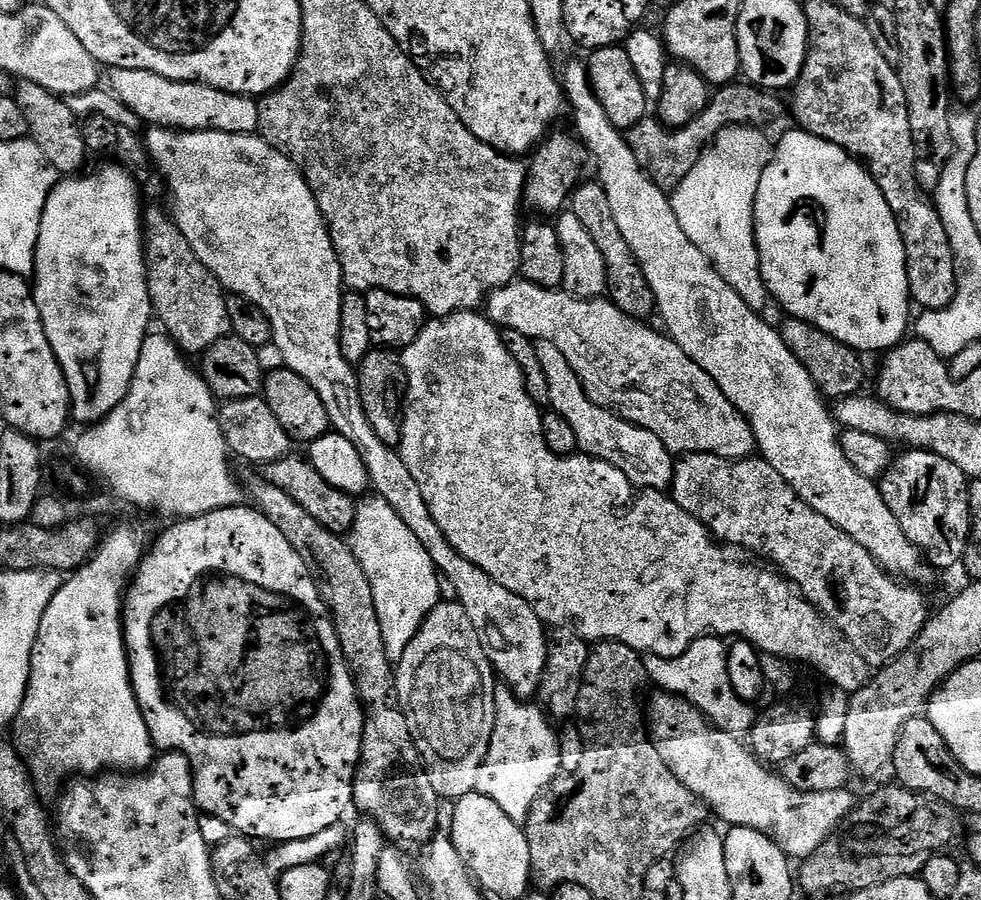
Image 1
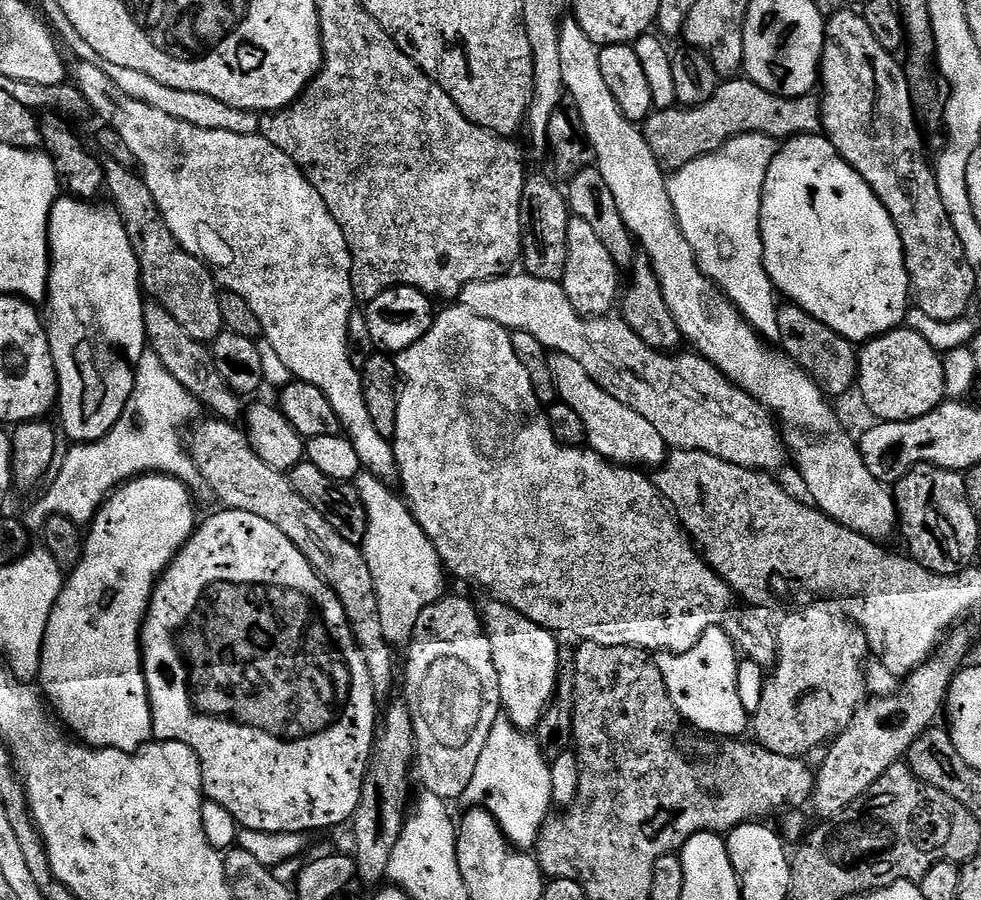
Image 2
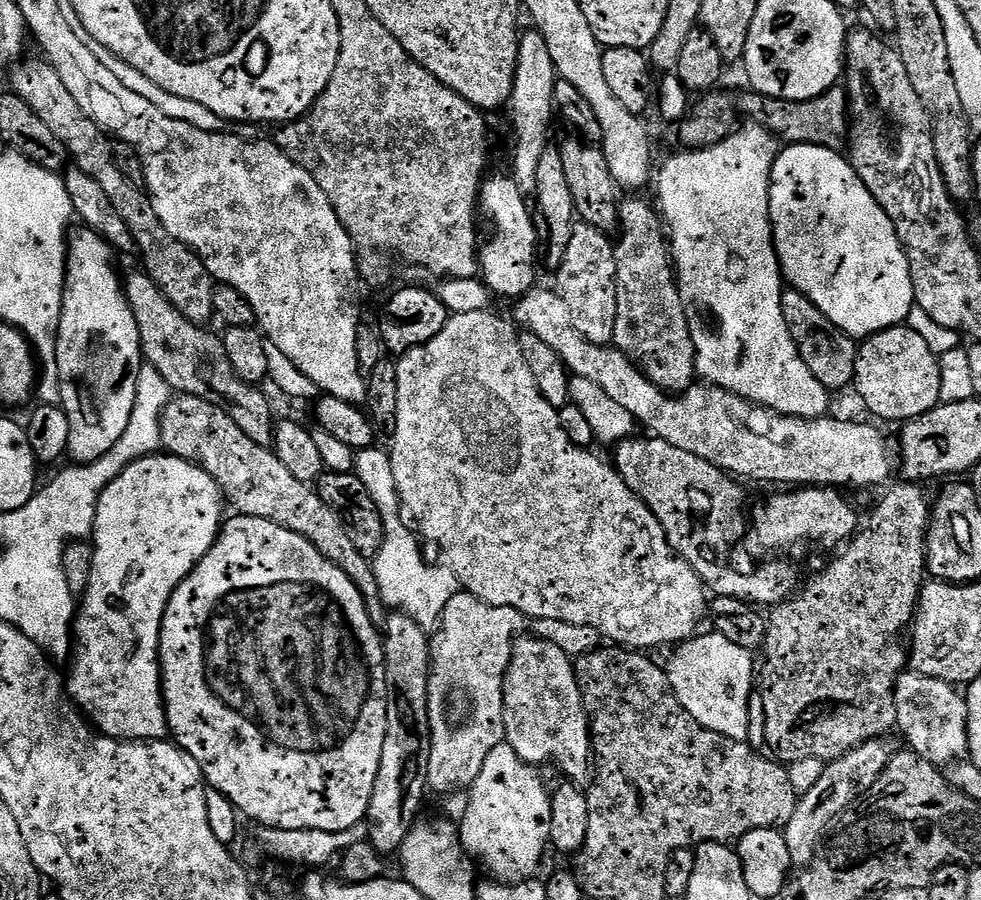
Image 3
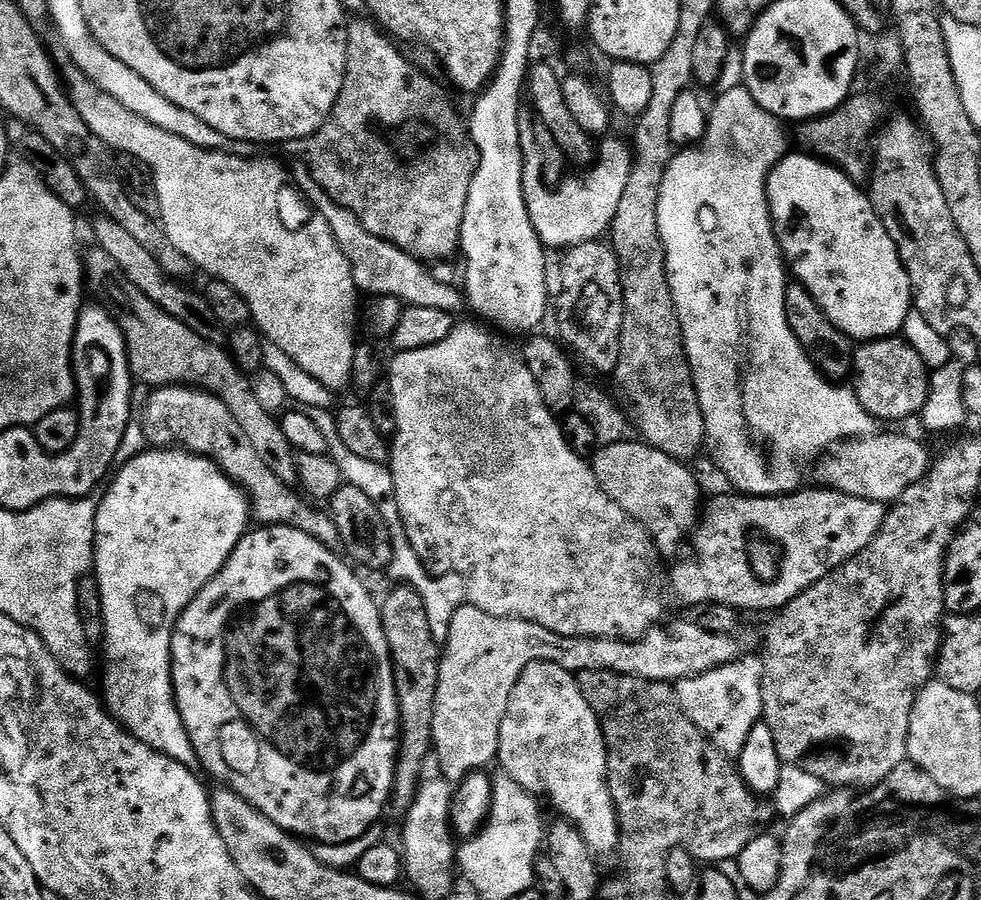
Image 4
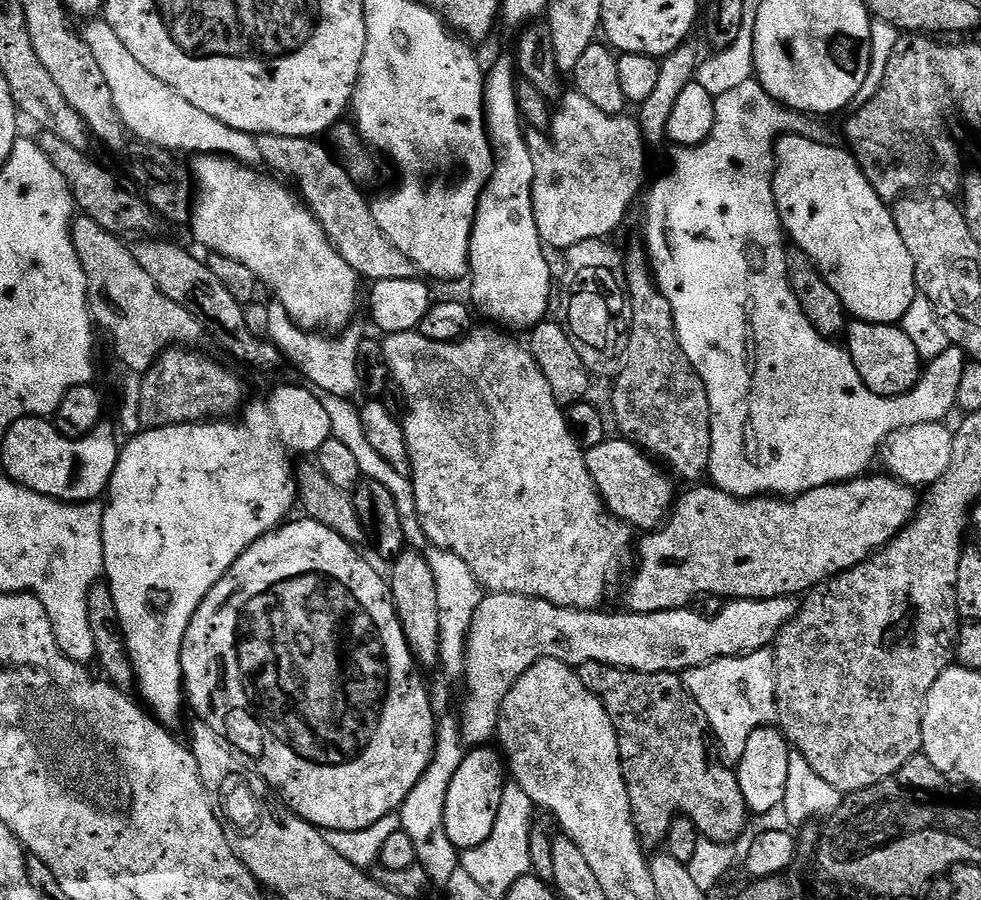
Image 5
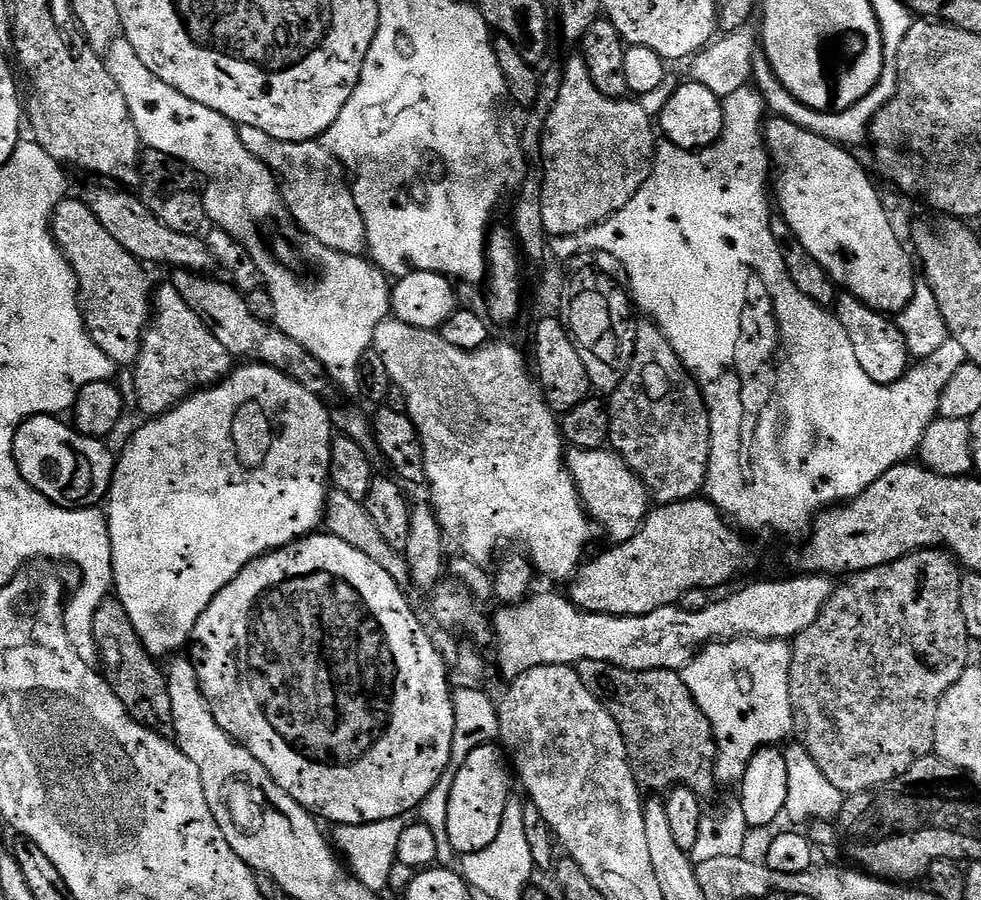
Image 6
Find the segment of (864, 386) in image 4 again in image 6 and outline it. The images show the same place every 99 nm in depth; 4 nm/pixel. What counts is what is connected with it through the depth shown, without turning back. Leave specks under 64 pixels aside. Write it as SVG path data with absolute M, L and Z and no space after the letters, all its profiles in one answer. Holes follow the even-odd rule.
M844 294L841 297L836 308L834 307L834 315L838 322L842 322L846 334L850 334L850 342L854 345L854 354L858 354L858 363L861 364L862 370L866 370L868 377L879 384L898 382L910 367L906 338L902 338L899 323L885 313L875 312L856 296Z

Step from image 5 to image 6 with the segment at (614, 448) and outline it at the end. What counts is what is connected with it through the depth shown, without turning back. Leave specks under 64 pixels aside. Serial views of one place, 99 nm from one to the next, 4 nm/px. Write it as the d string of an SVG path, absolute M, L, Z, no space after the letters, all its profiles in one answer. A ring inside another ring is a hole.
M569 447L566 452L566 467L576 484L580 501L589 517L597 525L604 527L606 535L612 539L613 545L624 544L648 518L650 511L650 497L648 488L637 478L634 470L617 452L595 448L582 450Z

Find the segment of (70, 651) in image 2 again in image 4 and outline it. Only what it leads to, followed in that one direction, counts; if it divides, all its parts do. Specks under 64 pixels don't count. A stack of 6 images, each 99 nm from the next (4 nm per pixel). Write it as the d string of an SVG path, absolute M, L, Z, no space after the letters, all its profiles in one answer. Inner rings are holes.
M172 446L167 450L148 450L140 452L133 460L119 465L120 473L111 477L112 485L104 497L99 497L96 506L96 555L94 557L94 575L98 582L98 590L102 598L102 619L104 620L104 692L102 699L105 708L120 721L133 735L158 750L182 762L186 767L195 769L198 761L196 751L190 742L190 734L186 734L186 726L182 722L182 714L178 712L176 695L172 685L172 632L185 606L202 590L202 586L220 572L228 555L236 548L236 543L244 536L250 521L250 501L243 488L232 477L216 464L216 461L203 454L189 450L181 450Z

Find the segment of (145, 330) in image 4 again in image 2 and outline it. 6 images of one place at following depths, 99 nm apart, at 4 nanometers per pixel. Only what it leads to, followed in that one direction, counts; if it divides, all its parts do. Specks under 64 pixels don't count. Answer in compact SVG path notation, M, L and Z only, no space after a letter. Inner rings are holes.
M153 300L145 303L144 325L147 330L147 343L151 351L158 354L158 358L162 359L166 370L170 370L170 374L174 374L174 378L178 378L178 382L182 382L182 386L186 386L186 390L190 390L193 396L203 401L207 407L209 404L216 411L213 413L219 419L229 422L241 419L241 397L236 395L233 388L226 386L222 374L218 374L218 366L214 366L213 354L207 345L190 337L190 334L187 334L186 330L171 317L170 312Z

